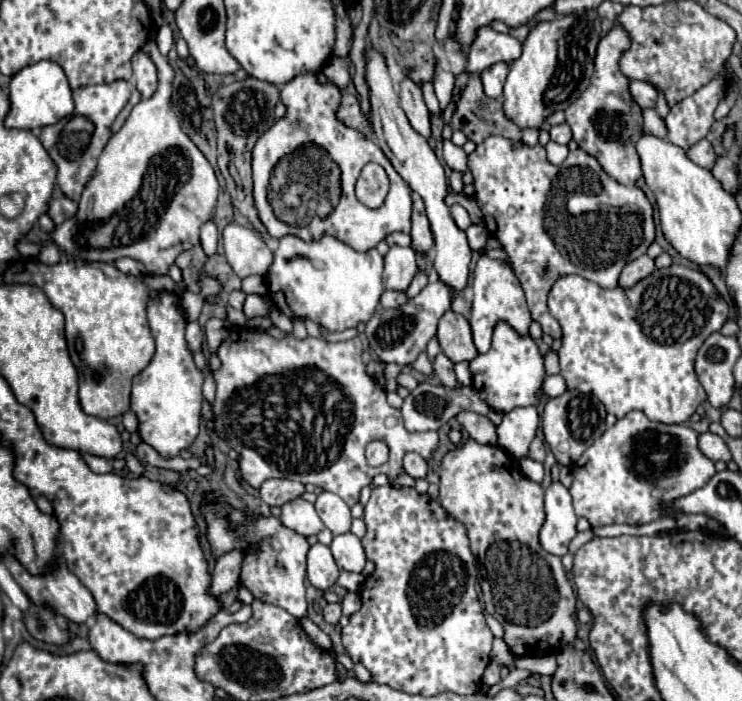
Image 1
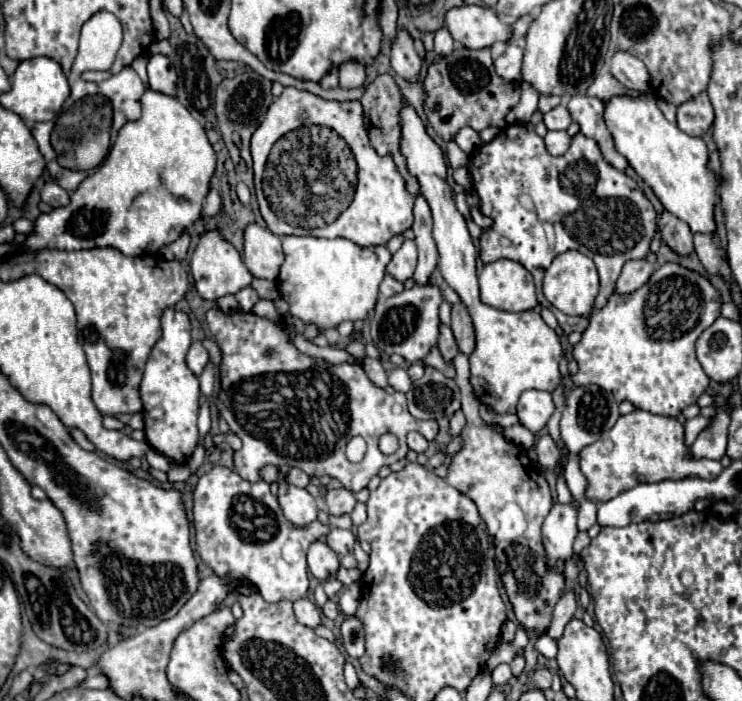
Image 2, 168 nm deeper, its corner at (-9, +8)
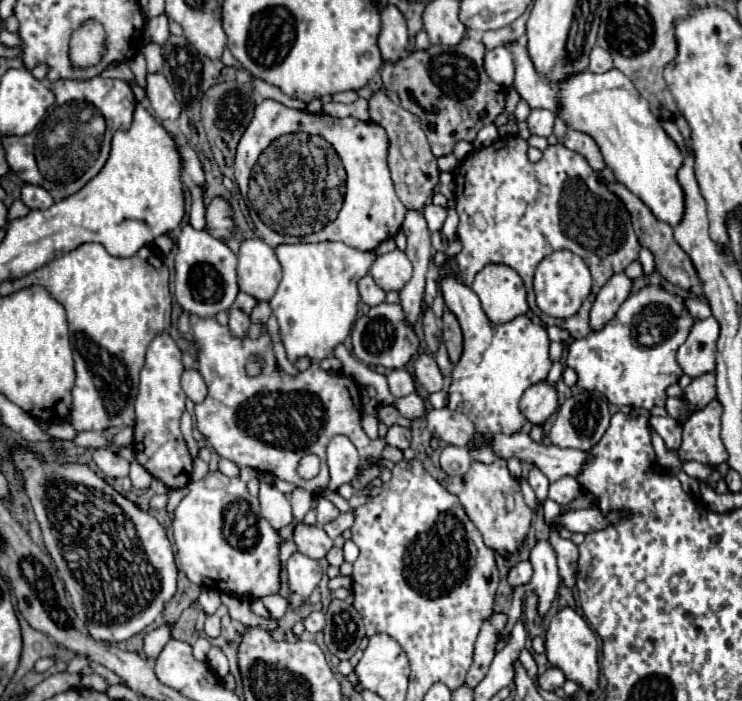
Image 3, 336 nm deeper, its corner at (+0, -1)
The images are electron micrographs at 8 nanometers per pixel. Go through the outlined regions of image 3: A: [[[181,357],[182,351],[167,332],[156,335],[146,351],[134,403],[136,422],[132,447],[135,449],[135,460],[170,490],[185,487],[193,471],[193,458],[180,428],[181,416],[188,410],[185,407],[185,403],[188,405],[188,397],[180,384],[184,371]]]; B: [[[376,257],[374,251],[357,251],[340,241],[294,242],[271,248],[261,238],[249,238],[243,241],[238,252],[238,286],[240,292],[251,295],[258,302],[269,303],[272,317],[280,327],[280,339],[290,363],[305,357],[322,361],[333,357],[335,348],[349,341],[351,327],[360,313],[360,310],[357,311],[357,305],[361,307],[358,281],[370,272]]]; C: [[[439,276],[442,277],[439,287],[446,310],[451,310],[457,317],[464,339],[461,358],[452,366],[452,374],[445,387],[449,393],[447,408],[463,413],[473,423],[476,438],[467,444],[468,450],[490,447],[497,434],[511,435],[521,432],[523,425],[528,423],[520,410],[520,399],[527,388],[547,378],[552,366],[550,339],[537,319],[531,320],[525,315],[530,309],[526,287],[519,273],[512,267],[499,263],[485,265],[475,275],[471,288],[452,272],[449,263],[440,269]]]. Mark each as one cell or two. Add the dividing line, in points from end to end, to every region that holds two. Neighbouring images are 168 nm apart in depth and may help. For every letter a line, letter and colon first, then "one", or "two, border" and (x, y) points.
A: one
B: two, border (274, 248), (274, 254), (281, 268), (281, 277), (274, 294), (268, 302)
C: two, border (469, 288), (479, 300), (484, 314), (492, 322), (507, 322), (519, 314), (524, 315)

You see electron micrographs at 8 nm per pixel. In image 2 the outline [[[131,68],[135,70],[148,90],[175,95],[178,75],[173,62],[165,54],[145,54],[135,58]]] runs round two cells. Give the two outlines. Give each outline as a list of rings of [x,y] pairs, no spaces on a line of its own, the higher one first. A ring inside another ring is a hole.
[[[153,54],[147,64],[148,90],[175,95],[178,75],[173,62],[165,54]]]
[[[150,54],[138,56],[131,65],[131,68],[135,70],[136,74],[142,79],[142,83],[146,85],[147,88],[149,87],[147,80],[147,64],[149,62],[149,57]]]

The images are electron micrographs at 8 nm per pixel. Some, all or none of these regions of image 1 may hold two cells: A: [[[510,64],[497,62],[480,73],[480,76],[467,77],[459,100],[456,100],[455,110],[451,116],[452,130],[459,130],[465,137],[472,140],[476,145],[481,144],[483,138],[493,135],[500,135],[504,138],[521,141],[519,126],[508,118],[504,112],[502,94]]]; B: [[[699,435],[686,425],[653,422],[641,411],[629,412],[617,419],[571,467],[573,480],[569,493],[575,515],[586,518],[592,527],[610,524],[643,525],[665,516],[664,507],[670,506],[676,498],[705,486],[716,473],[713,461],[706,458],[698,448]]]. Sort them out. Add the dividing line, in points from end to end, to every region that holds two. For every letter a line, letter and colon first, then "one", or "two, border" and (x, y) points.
A: two, border (480, 76), (483, 91), (489, 97), (499, 97), (501, 99)
B: one

